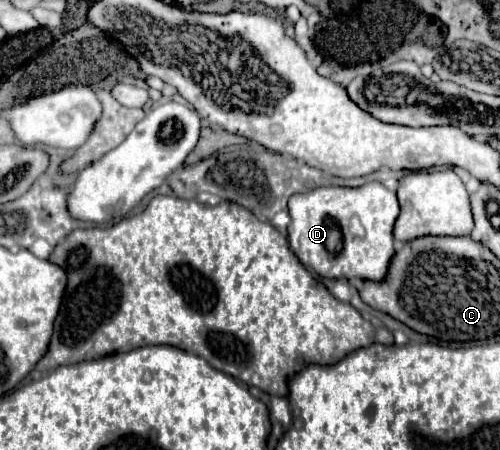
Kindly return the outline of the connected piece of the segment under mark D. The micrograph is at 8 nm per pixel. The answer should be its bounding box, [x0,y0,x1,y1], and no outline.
[288,182,398,280]

